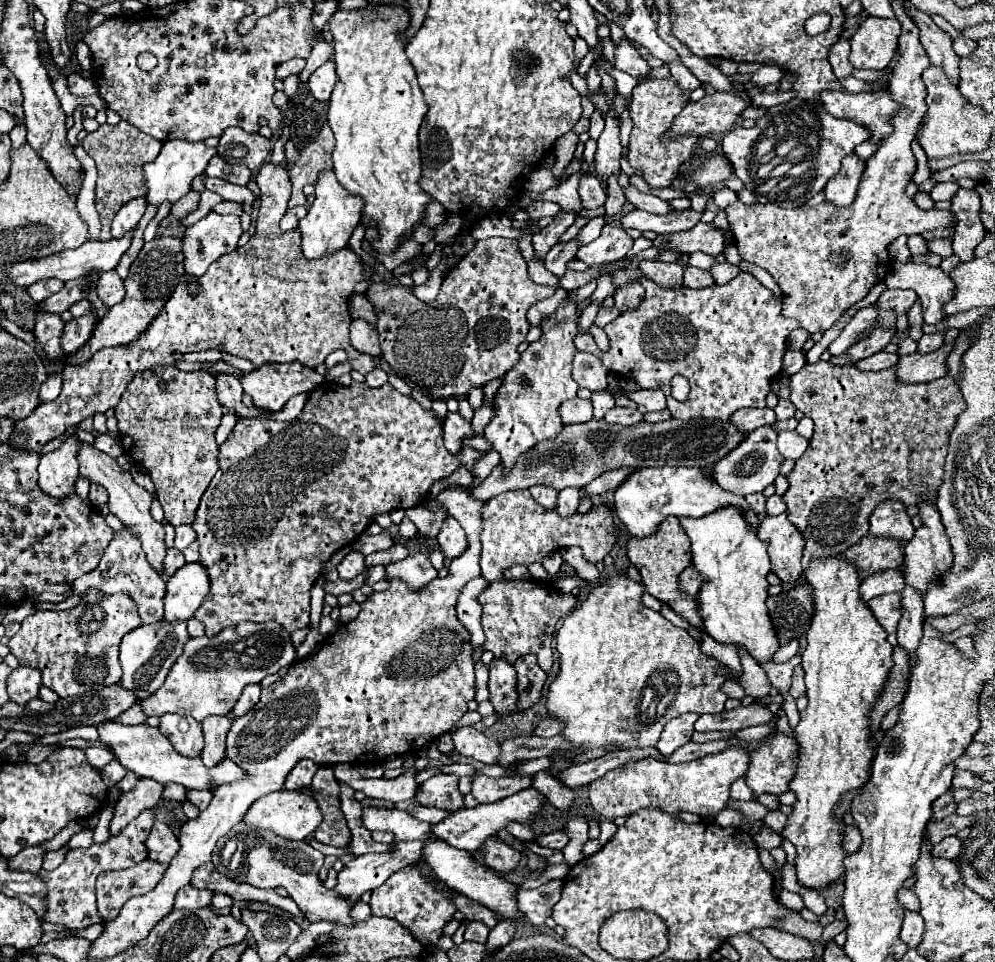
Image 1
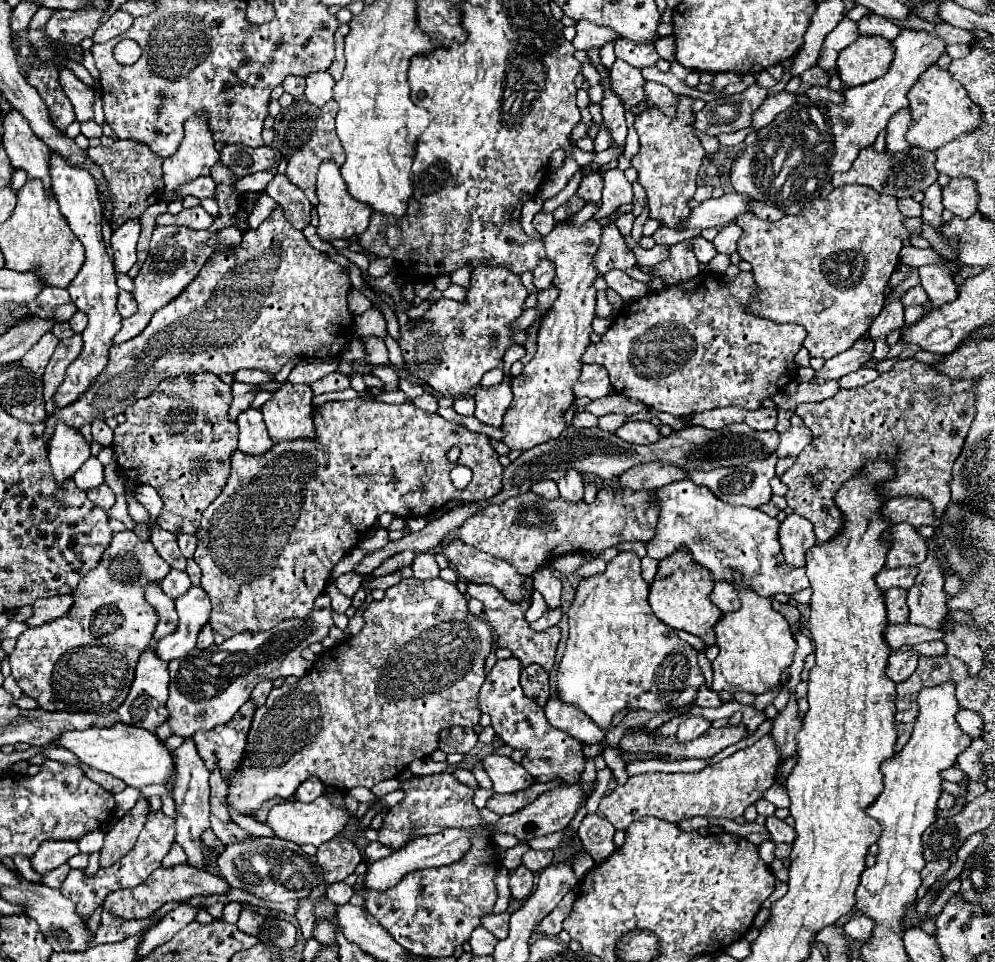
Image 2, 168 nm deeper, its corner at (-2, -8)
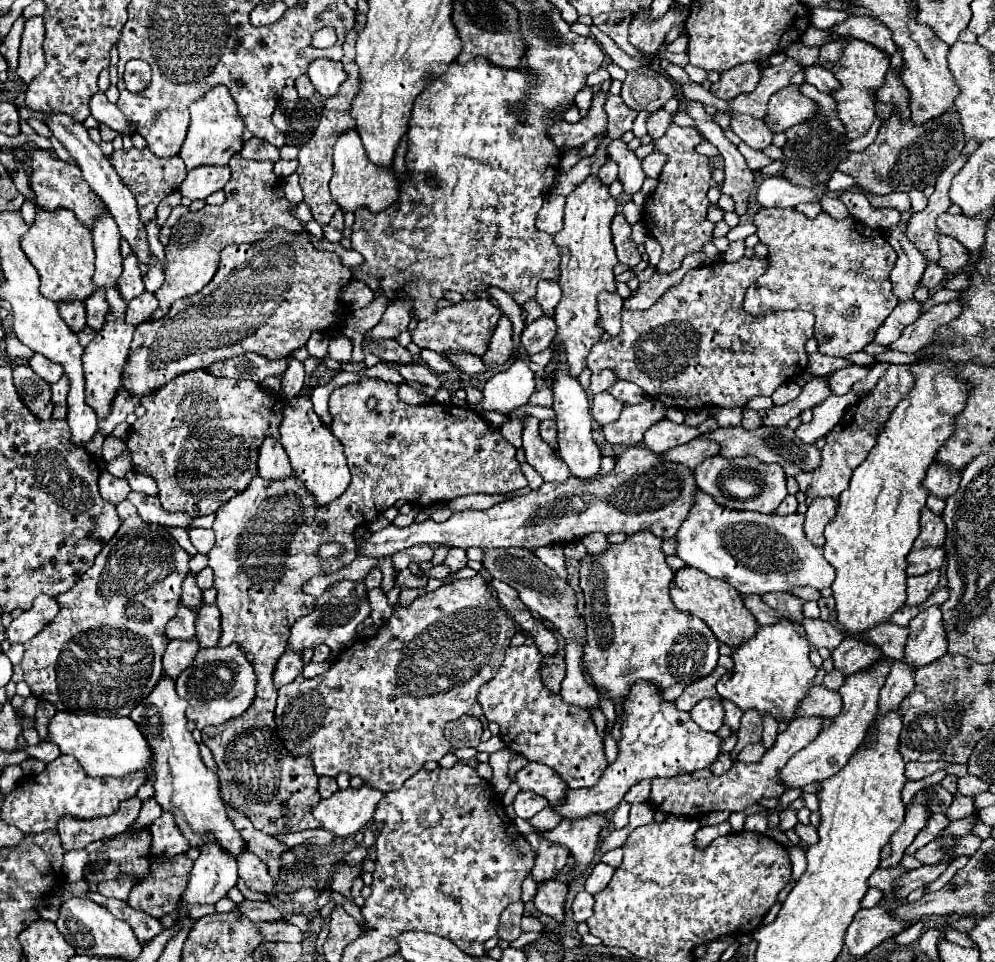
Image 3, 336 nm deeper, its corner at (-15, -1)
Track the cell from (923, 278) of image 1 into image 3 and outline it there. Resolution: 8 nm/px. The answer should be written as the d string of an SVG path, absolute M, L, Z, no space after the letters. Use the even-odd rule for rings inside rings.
M942 233L938 237L938 245L940 245L940 261L938 263L948 271L948 275L958 273L968 263L968 251L954 237L948 237Z

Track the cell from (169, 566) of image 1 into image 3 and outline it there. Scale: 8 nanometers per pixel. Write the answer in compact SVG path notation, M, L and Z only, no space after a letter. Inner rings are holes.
M188 573L188 577L184 579L184 585L182 585L182 603L190 609L198 609L200 603L202 603L202 591L198 589L196 579L190 573Z

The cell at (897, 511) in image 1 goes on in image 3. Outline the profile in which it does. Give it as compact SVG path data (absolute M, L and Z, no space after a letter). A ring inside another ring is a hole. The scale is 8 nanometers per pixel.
M932 463L928 467L926 479L924 479L924 485L928 487L930 495L942 497L942 499L950 497L958 489L958 483L960 483L960 473L952 471L952 467L940 465L940 463Z

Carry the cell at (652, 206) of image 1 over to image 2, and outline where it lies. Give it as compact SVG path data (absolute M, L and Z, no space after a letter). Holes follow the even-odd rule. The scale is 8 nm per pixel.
M617 168L615 170L607 170L603 174L603 182L605 182L603 204L601 204L601 208L593 216L595 220L611 216L621 204L633 204L631 182L623 176L621 170L617 170Z

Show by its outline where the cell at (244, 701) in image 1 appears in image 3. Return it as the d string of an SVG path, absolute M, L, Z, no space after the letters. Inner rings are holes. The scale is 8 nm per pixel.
M286 651L278 665L276 665L276 671L274 671L274 685L280 689L282 685L288 685L292 683L304 669L304 661L302 661L302 653L298 651Z

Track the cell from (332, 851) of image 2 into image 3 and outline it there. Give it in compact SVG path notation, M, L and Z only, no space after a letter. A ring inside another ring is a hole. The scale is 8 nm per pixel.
M344 861L338 863L338 873L334 875L334 881L332 881L332 889L336 893L340 893L342 897L346 897L348 901L354 901L352 895L350 895L350 887L352 887L352 881L360 875L360 867L348 867Z

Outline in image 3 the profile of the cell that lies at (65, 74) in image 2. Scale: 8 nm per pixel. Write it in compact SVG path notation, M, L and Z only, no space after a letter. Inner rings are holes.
M96 93L90 101L90 111L92 111L92 117L98 121L98 123L104 123L108 125L110 129L114 129L116 133L120 135L134 135L134 127L130 125L130 121L126 119L126 115L106 99L104 93Z

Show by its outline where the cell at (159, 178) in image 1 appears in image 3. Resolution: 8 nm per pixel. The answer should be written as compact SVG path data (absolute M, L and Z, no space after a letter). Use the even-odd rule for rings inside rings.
M216 85L208 95L190 105L190 129L180 149L180 157L188 169L194 169L198 165L228 165L230 157L242 149L242 133L244 123L236 101L224 85Z

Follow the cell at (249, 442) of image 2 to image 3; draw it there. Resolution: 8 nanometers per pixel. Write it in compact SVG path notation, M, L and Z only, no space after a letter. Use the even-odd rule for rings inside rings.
M266 437L264 445L260 447L258 455L258 475L262 479L288 479L292 475L292 467L288 461L288 455L284 453L284 447L280 441Z

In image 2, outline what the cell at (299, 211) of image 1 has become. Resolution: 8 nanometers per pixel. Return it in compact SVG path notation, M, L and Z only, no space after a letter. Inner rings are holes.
M275 172L273 180L267 184L265 192L273 200L281 202L281 206L285 210L285 218L293 228L305 230L309 226L311 202L307 200L307 196L299 188L295 188L295 184L291 184L291 180L287 180L285 172Z

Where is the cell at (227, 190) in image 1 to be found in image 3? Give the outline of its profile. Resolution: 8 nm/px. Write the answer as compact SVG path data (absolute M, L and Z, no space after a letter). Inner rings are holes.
M204 165L196 167L184 179L180 193L188 199L206 199L208 195L220 191L230 179L228 165Z

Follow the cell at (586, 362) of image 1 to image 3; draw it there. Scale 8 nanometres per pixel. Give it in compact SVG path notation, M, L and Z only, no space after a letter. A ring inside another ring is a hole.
M608 371L598 373L598 375L594 373L592 379L590 379L590 389L592 389L592 393L604 393L604 391L608 391L614 383L616 383L616 375L614 375L614 373L608 373Z

